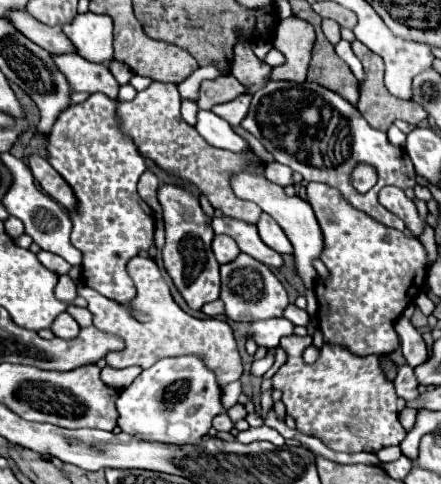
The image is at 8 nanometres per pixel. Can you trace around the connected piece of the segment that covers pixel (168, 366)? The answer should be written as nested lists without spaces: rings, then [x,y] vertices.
[[[197,357],[159,359],[119,393],[117,411],[119,429],[127,435],[145,441],[197,445],[211,429],[213,417],[223,413],[221,389],[215,381],[215,373]]]

